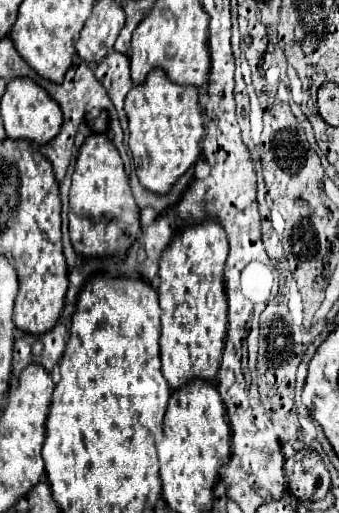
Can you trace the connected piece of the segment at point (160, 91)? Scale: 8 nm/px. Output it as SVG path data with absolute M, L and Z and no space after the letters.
M154 69L142 85L132 87L128 93L124 103L130 121L128 145L136 163L136 175L148 191L168 195L174 183L198 161L206 125L196 97L194 87L174 85L162 69Z

